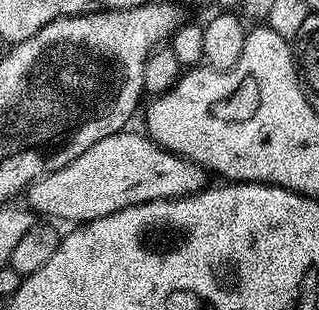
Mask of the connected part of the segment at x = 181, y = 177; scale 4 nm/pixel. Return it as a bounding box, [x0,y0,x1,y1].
[24,131,207,222]

